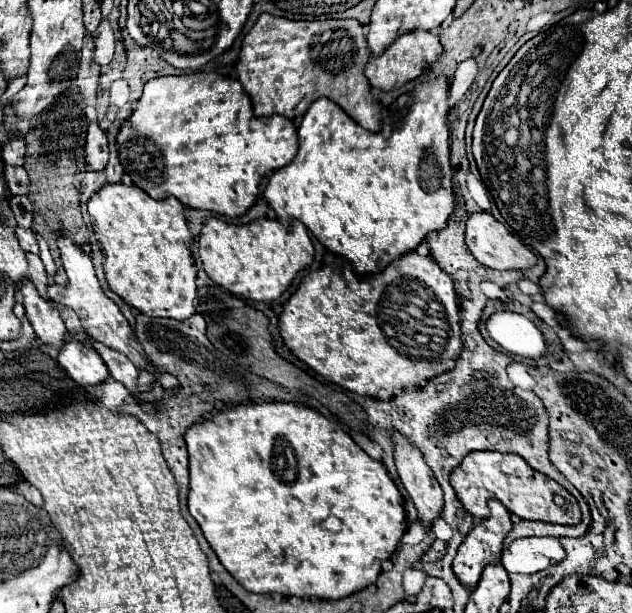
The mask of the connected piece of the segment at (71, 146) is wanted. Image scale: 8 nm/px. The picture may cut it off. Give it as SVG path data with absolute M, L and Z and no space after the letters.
M68 89L42 111L42 115L34 121L30 121L30 133L26 135L26 159L24 169L30 177L30 201L34 207L34 225L32 229L42 235L52 251L54 263L56 263L56 283L68 285L62 261L60 261L60 249L56 245L58 233L64 233L74 245L80 249L86 249L90 245L88 229L80 215L80 187L88 171L86 163L86 151L84 151L84 139L86 139L86 127L88 119L84 115L84 103L76 89Z

